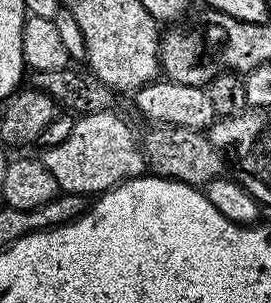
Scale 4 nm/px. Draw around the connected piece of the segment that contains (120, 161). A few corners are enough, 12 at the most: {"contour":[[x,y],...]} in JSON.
{"contour":[[107,109],[41,152],[59,188],[97,197],[147,170],[139,136]]}

